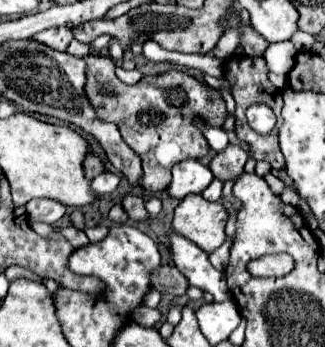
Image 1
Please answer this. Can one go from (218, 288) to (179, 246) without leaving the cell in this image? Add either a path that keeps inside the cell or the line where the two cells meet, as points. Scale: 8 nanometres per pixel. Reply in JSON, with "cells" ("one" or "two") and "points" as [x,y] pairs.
{"cells":"one","points":[[194,263]]}

